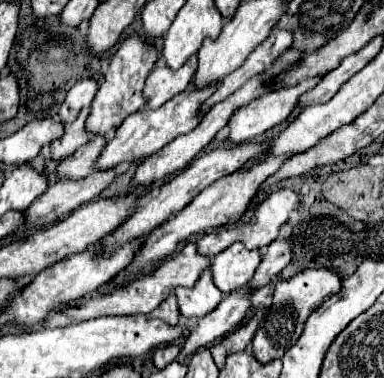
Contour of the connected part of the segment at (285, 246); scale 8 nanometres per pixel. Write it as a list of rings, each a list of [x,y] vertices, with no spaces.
[[[275,239],[275,241],[267,247],[267,251],[265,251],[265,247],[263,247],[263,249],[261,249],[263,261],[261,261],[261,265],[257,267],[257,271],[255,271],[249,287],[255,291],[255,289],[267,285],[275,275],[279,275],[281,269],[291,261],[291,257],[293,257],[293,247],[295,247],[295,245],[293,245],[291,239]]]

